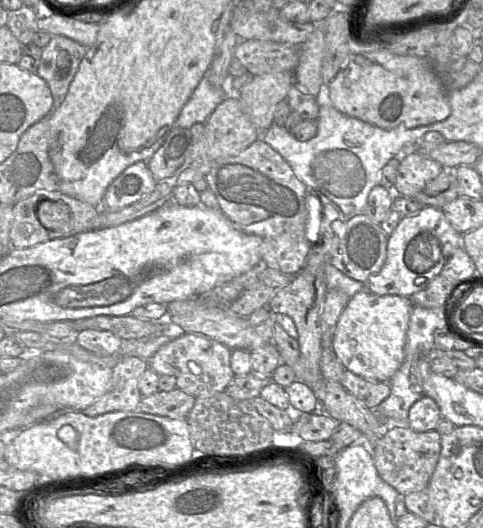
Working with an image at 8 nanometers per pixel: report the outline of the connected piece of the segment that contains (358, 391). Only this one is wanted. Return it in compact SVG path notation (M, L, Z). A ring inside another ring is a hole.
M344 370L341 385L367 408L376 409L390 394L390 381L376 382Z

